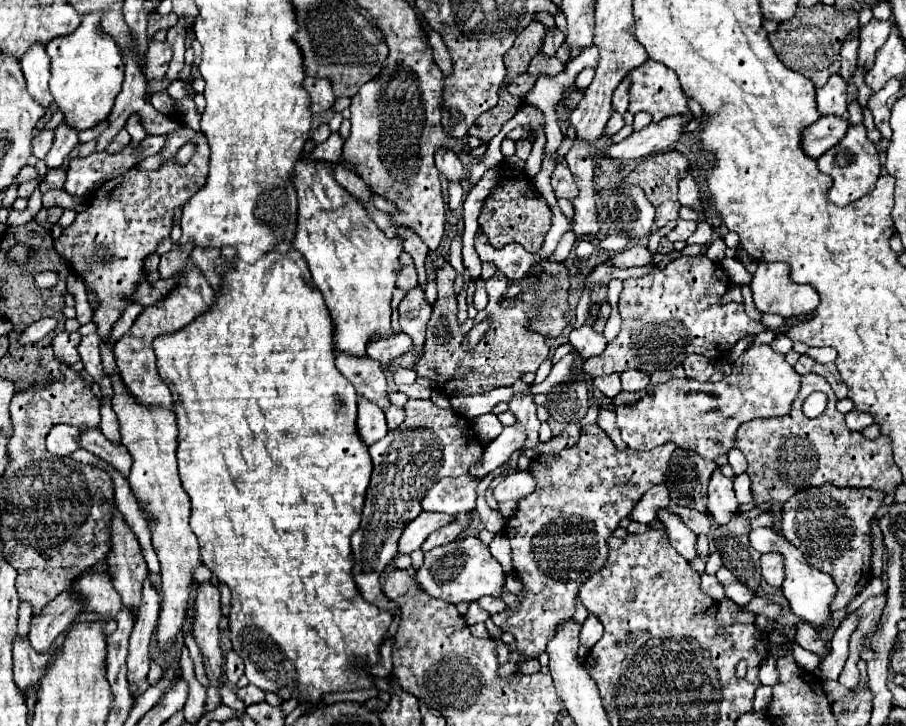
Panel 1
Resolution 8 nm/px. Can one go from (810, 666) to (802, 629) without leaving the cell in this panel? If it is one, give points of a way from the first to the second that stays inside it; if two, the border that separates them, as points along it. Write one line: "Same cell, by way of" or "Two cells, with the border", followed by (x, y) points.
Two cells, with the border (795, 640), (795, 642), (797, 642), (799, 646), (802, 646), (805, 650), (809, 650), (809, 652), (812, 652), (814, 655), (817, 655), (821, 659)

